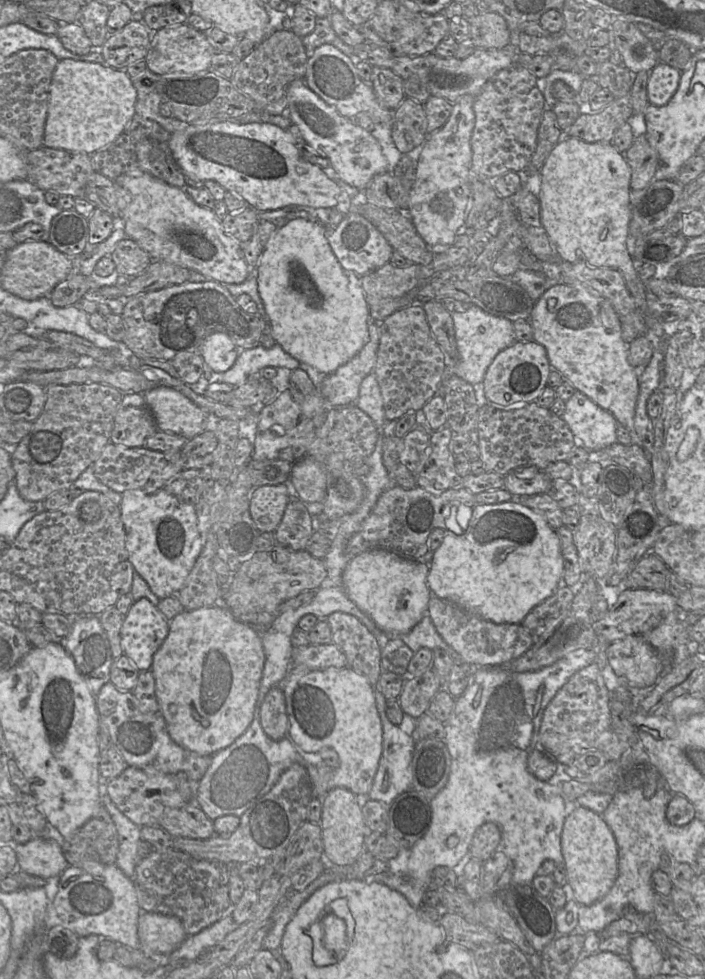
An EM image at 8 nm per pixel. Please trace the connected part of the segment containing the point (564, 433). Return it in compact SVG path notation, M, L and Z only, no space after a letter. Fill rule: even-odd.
M488 403L478 409L478 445L480 461L486 473L505 476L519 467L545 469L549 464L566 461L577 447L566 422L550 409L529 403L513 410L500 410Z

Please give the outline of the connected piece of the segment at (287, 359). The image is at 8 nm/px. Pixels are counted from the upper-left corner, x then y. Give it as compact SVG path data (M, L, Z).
M278 343L271 348L259 345L252 349L240 350L236 362L226 372L216 373L203 361L203 371L210 373L211 377L208 383L223 382L234 387L244 384L250 374L260 372L265 367L274 367L279 371L292 371L300 367L300 362Z

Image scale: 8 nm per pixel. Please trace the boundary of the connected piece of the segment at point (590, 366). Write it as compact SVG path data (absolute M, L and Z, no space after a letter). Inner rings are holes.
M556 284L548 289L538 301L529 318L534 342L541 344L547 352L552 370L558 371L575 390L590 398L608 411L628 431L635 431L634 417L639 394L638 374L628 363L629 344L622 338L622 325L611 303L597 291L585 286Z

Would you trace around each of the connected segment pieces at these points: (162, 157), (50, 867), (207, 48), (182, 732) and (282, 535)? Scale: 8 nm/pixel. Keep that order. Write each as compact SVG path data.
M137 114L133 117L121 135L107 147L90 154L90 161L94 172L111 180L125 174L150 174L167 184L184 188L186 176L177 165L169 147L171 133L158 123L145 119Z
M48 827L25 844L14 843L17 867L45 880L59 877L69 866L62 851L63 836Z
M185 22L154 31L144 61L147 68L155 74L169 76L169 78L185 78L208 71L216 52L206 33L196 30Z
M220 602L176 615L170 621L166 639L153 656L151 667L156 698L171 739L201 756L213 756L230 746L253 721L264 663L259 630L237 620Z
M296 495L290 496L282 520L274 532L277 543L293 551L301 551L313 532L312 517L304 503Z

